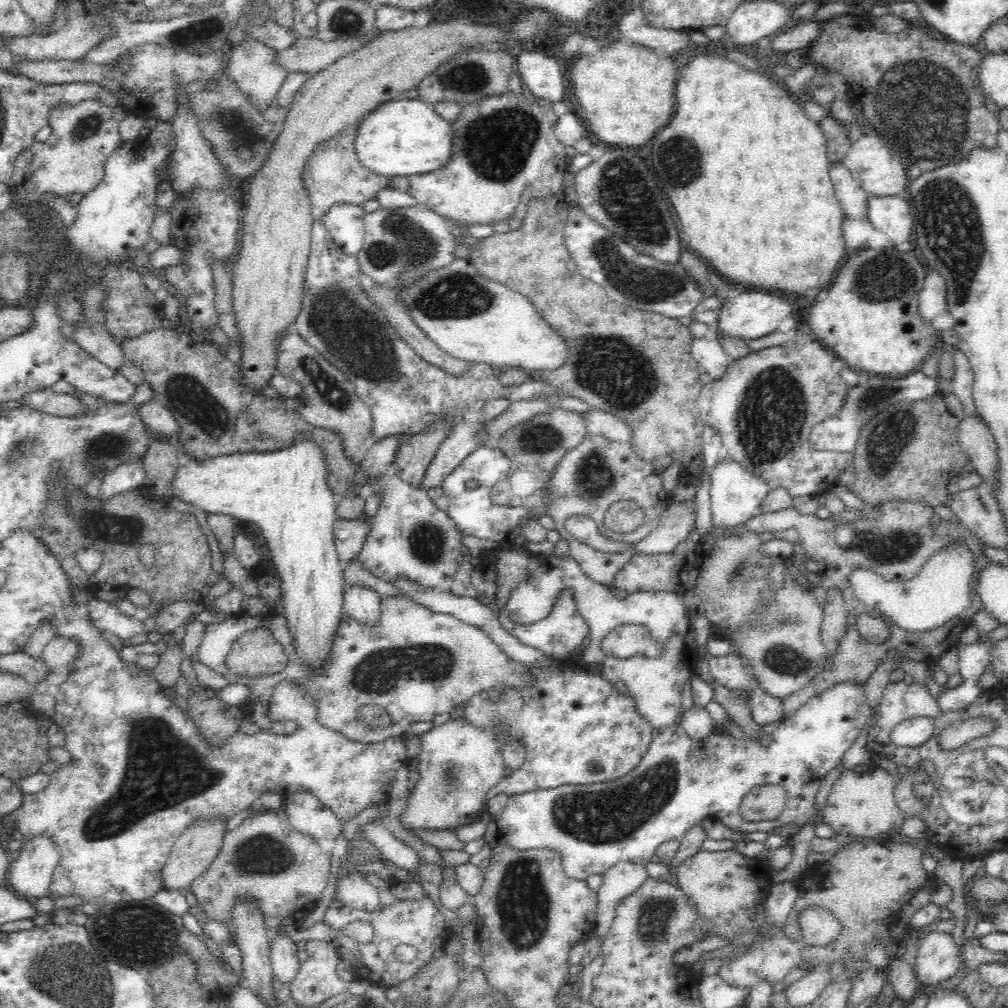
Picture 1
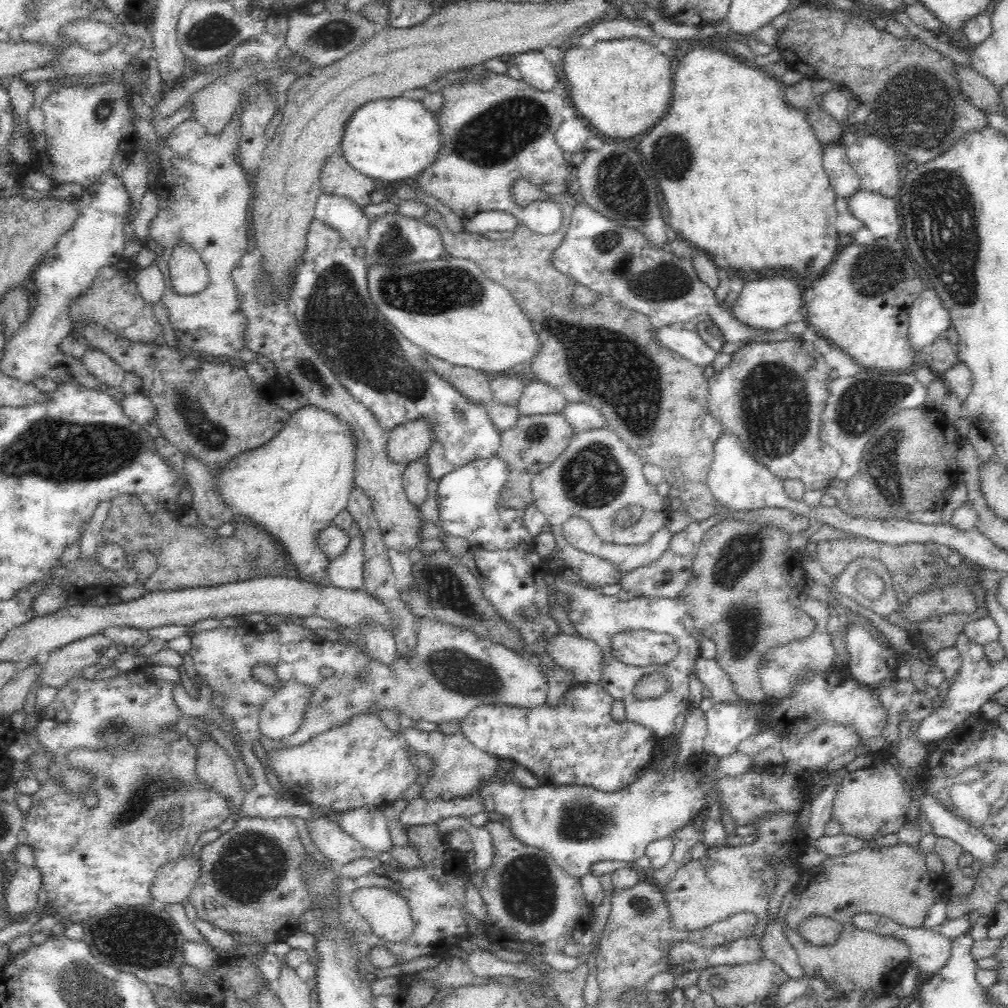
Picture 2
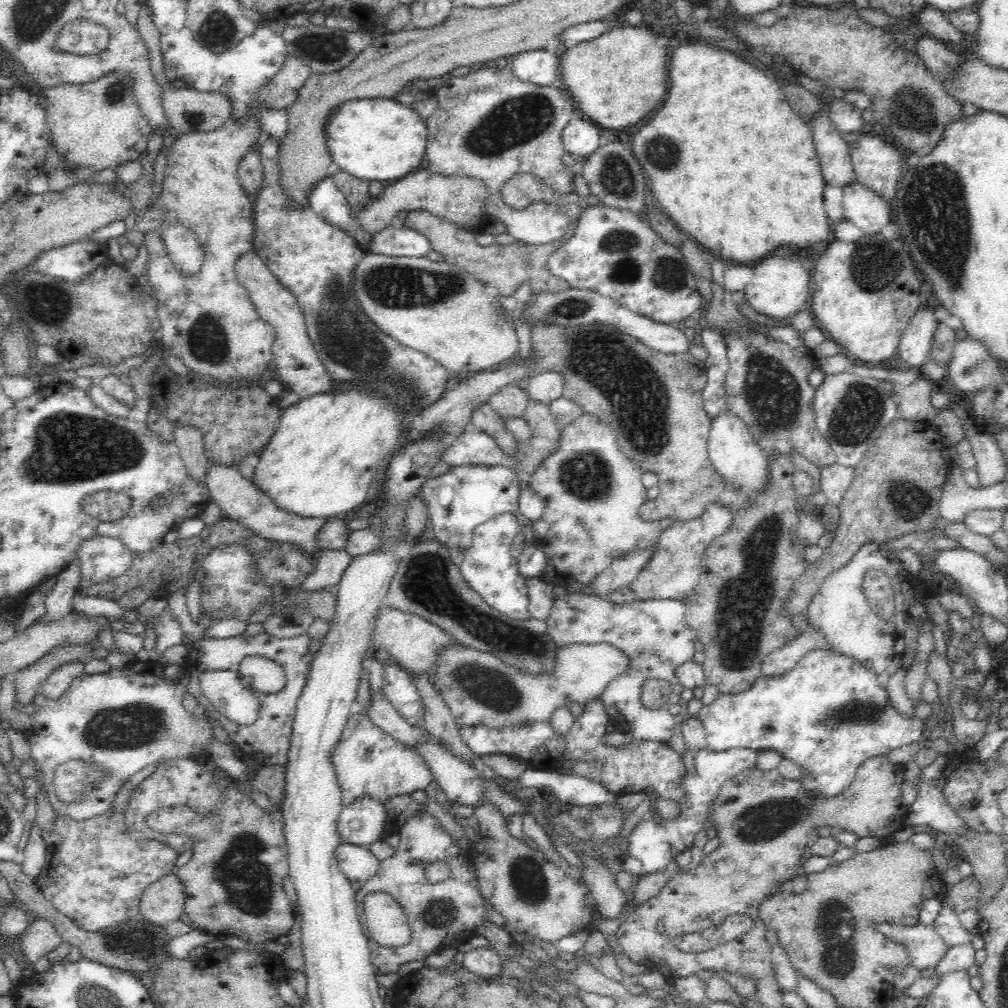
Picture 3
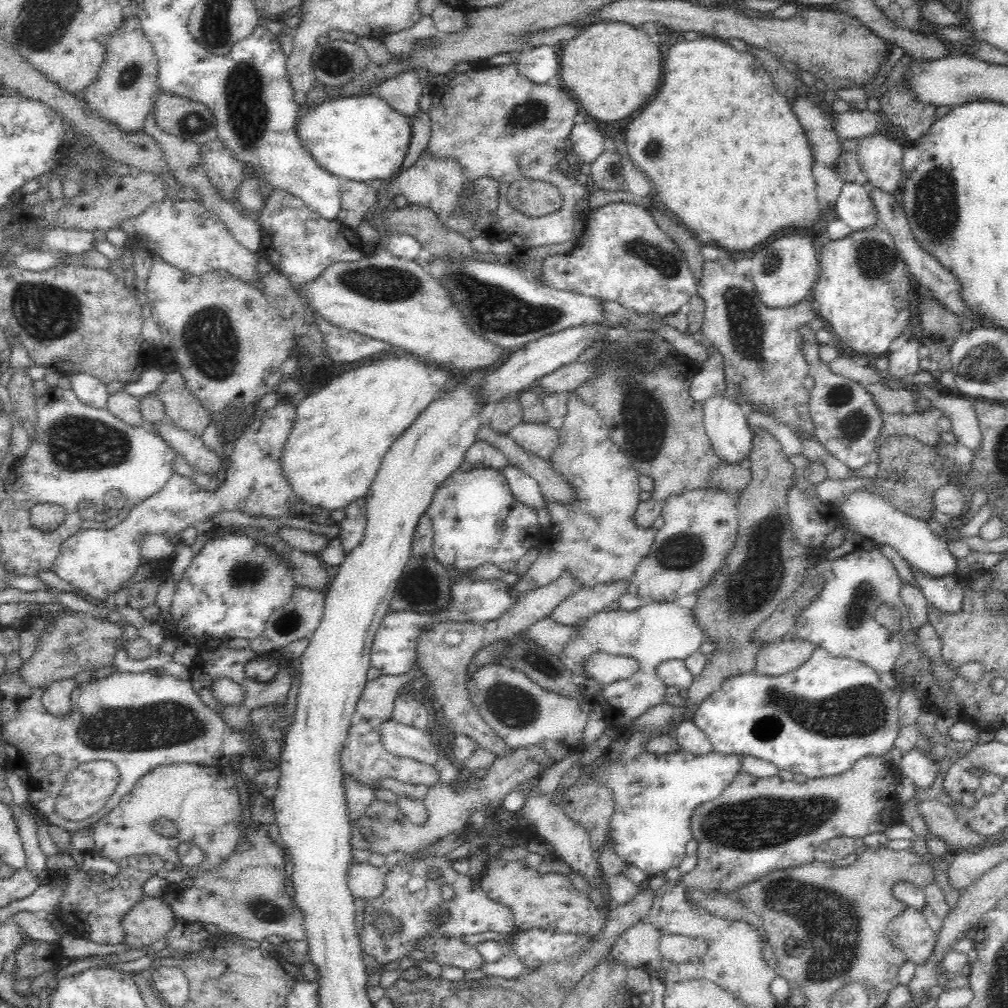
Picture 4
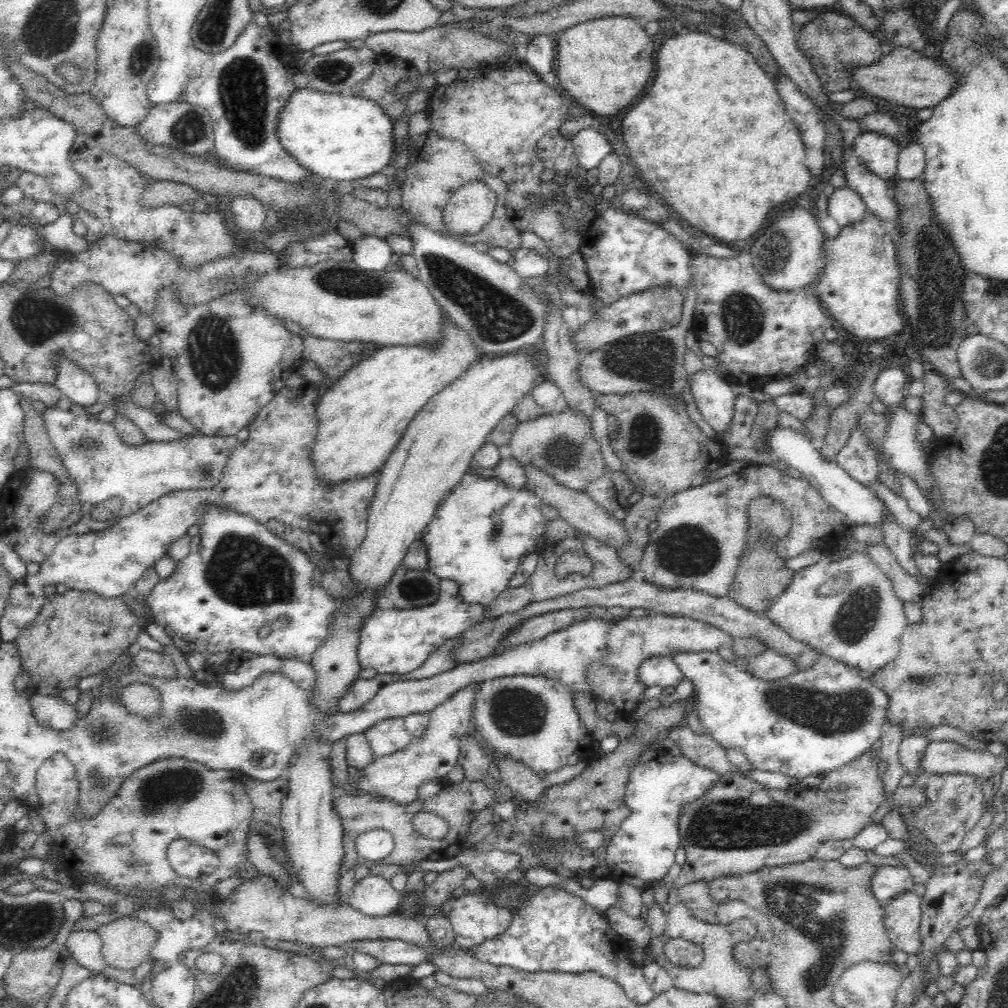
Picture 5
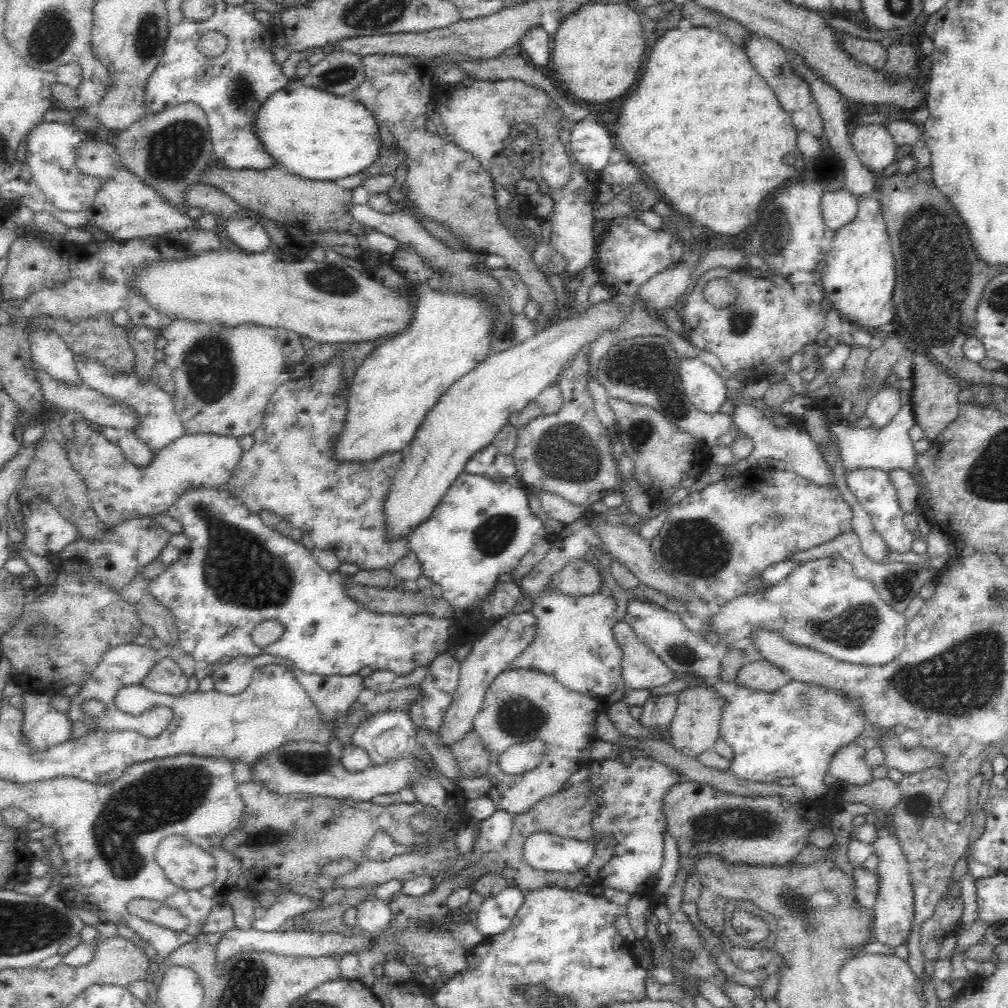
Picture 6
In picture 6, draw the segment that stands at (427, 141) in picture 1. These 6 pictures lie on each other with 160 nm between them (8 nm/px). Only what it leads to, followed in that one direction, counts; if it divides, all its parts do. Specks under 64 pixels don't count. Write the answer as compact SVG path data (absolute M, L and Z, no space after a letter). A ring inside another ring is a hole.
M290 81L272 92L254 116L254 135L264 151L293 175L308 180L344 180L368 168L380 152L377 120L364 104Z

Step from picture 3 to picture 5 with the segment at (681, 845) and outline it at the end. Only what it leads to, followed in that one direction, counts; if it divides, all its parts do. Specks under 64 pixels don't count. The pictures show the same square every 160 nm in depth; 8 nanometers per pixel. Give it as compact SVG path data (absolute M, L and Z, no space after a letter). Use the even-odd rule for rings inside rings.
M664 750L659 751L658 754L654 755L655 760L646 760L643 762L641 759L629 769L628 778L626 783L625 790L625 803L626 806L630 809L630 814L624 820L622 820L620 828L617 830L617 833L611 838L611 841L607 844L607 855L605 858L606 869L607 869L607 877L616 881L619 885L621 884L630 884L635 886L635 888L643 889L644 887L648 887L654 880L658 880L658 878L662 878L666 872L668 872L668 868L674 864L674 852L676 852L676 848L680 846L680 835L678 832L678 816L680 816L680 808L684 806L684 804L688 804L688 802L692 802L692 800L696 800L696 798L700 798L708 788L710 788L710 784L714 784L714 782L718 782L718 778L720 775L709 768L704 768L694 764L689 758L686 758L684 755L680 755L677 757L672 757L670 754L667 754Z

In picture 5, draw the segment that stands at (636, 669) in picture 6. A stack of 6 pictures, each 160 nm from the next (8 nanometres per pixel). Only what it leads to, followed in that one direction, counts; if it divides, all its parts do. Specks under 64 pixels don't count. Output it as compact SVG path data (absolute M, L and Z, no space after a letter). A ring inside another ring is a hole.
M664 655L644 658L638 666L636 677L646 688L649 686L678 686L684 679L680 667L672 661L672 657Z

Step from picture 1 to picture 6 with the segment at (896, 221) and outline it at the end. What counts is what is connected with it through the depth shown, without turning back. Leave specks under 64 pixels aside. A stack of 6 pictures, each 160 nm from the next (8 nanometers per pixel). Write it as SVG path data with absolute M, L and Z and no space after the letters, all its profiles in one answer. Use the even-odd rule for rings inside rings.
M848 189L825 191L821 198L821 216L825 225L837 231L852 222L857 214L857 198Z

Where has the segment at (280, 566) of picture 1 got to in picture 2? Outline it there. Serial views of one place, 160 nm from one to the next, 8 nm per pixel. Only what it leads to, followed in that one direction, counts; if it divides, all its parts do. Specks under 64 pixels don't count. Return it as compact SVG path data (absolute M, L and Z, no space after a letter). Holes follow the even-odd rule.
M304 404L290 413L287 424L266 445L240 456L236 456L220 475L214 473L218 482L218 493L224 503L230 506L235 517L240 520L257 522L274 539L281 542L294 565L300 579L312 576L318 584L328 584L326 568L329 558L318 546L318 532L333 524L333 518L344 509L347 510L352 490L356 488L356 450L358 441L348 423L338 416L311 404Z

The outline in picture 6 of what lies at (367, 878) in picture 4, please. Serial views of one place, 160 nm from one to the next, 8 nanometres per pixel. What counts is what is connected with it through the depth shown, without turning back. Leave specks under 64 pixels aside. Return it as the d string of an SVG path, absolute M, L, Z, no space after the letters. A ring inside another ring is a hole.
M368 898L357 906L357 928L368 932L374 939L380 936L391 920L389 902Z

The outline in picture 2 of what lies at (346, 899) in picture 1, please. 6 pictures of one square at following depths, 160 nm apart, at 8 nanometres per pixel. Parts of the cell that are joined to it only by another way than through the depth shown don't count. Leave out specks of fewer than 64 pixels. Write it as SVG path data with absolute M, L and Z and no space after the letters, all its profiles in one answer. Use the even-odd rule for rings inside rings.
M375 884L356 890L352 894L352 907L383 941L404 944L414 934L414 921L406 899L387 887Z

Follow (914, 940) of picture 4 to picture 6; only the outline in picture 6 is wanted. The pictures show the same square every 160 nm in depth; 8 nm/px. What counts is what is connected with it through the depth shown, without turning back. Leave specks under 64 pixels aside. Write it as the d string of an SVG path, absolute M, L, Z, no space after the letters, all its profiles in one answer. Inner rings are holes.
M882 827L876 830L876 840L871 844L872 853L877 856L878 862L876 873L878 873L878 893L875 906L872 908L872 931L875 941L897 947L904 944L908 934L911 932L914 911L915 893L912 887L912 879L908 870L907 858L899 845L895 834L888 832Z

